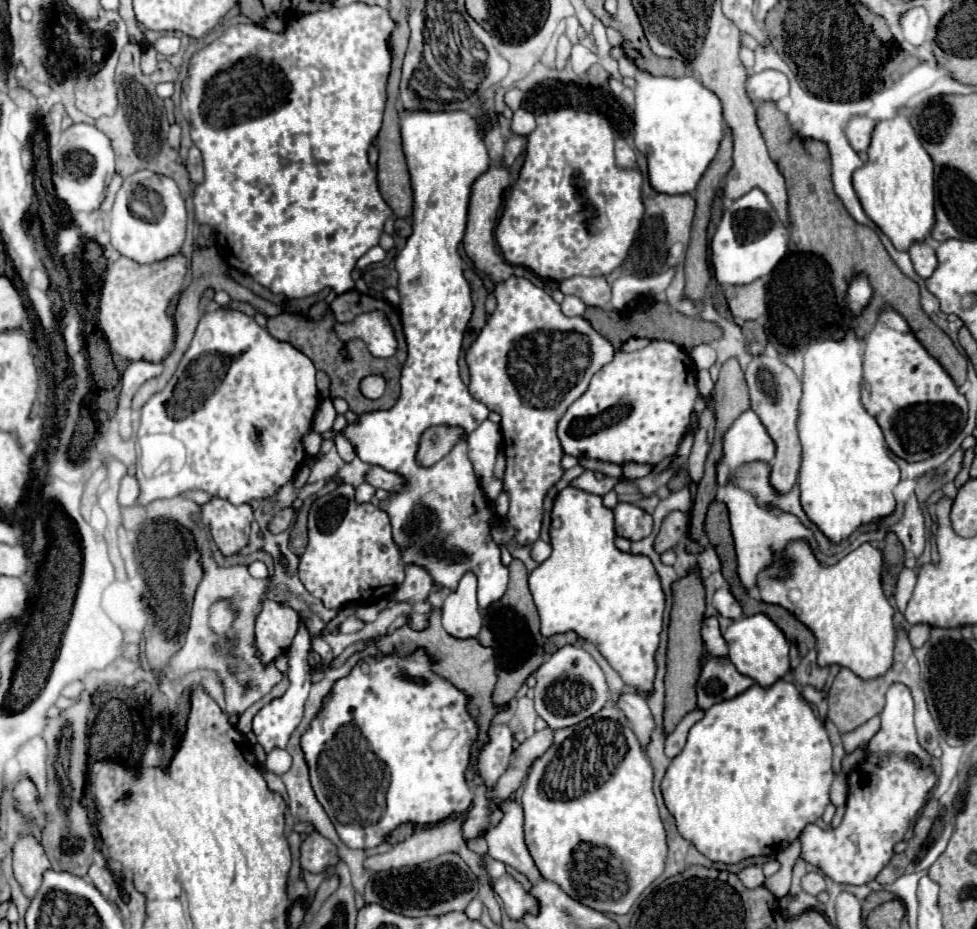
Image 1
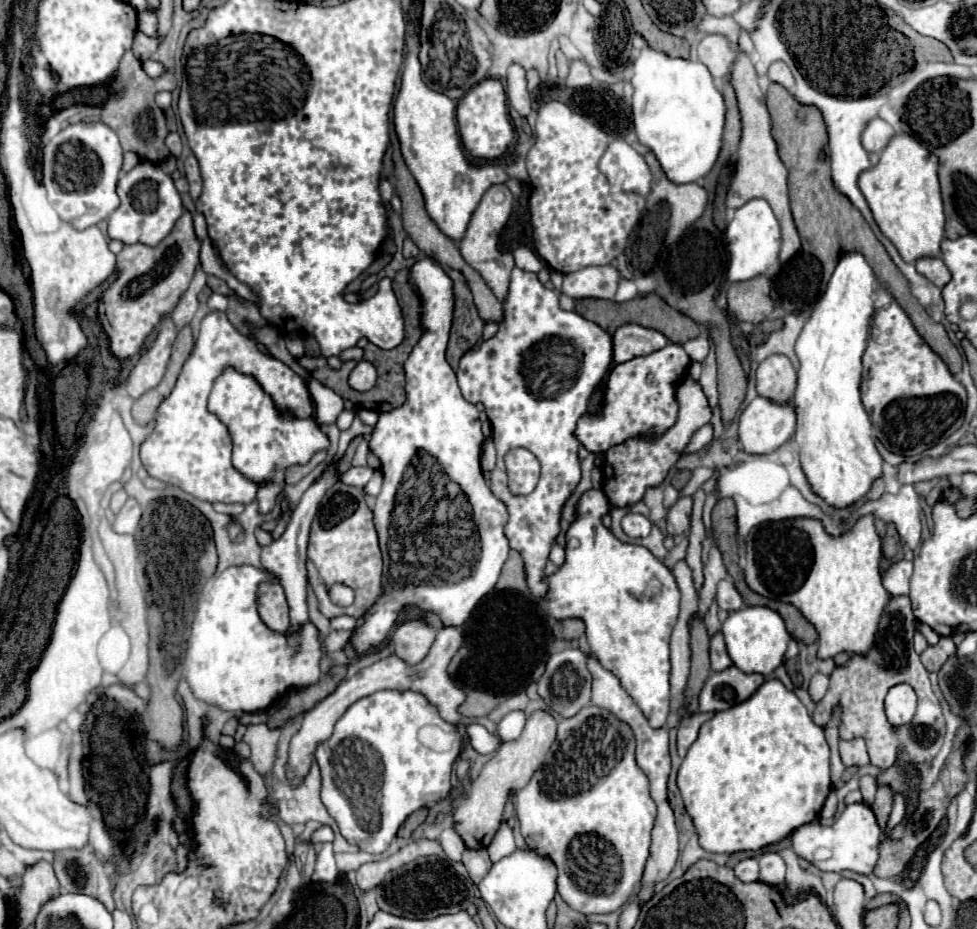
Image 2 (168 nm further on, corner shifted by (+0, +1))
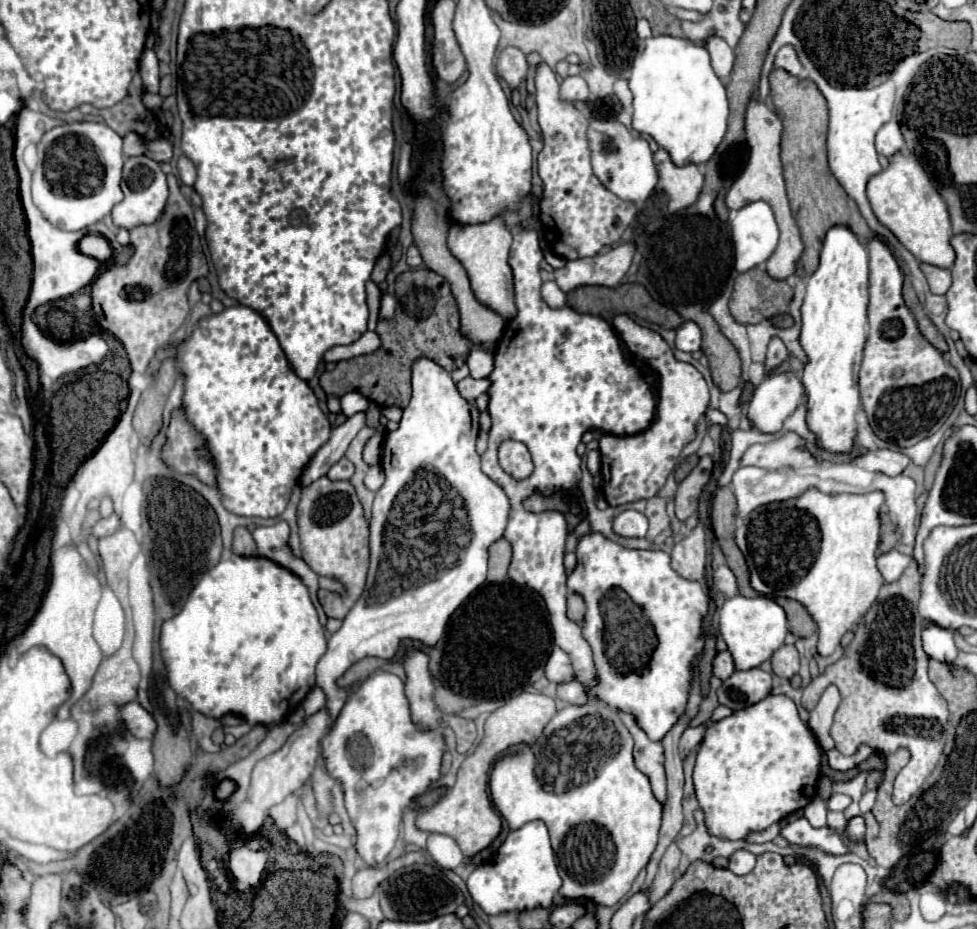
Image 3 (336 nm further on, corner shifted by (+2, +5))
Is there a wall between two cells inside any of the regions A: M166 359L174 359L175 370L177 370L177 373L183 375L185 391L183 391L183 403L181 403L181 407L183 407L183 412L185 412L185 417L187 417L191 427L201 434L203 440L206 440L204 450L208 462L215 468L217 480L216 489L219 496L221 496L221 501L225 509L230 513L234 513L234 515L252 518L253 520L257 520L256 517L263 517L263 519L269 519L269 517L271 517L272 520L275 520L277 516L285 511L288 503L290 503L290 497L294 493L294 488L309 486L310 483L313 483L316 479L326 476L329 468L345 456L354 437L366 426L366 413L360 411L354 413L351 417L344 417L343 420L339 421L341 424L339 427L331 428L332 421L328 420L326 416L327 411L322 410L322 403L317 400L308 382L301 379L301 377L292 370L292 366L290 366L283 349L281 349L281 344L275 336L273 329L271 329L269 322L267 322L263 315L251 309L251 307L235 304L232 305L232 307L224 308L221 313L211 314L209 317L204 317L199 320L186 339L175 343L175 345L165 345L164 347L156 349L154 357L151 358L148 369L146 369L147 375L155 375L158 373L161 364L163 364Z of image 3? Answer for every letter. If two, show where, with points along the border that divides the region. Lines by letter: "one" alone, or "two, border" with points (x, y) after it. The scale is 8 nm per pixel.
A: two, border (332, 429), (329, 437), (312, 455), (304, 467), (299, 480), (299, 486)

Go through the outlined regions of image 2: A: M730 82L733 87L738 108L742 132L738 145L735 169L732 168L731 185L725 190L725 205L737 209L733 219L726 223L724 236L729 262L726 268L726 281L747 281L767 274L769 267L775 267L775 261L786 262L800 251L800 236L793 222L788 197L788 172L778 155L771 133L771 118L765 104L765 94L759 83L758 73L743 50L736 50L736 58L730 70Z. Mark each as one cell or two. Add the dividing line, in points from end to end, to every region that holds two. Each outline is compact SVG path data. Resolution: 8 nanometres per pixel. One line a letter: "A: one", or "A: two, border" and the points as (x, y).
A: two, border (737, 209), (755, 197), (762, 198), (770, 206), (780, 227), (780, 258)

